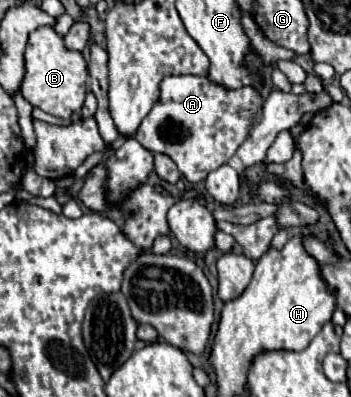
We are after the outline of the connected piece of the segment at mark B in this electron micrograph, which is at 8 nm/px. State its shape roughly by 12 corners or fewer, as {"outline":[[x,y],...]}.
{"outline":[[50,26],[30,34],[22,96],[72,118],[88,92],[80,52]]}

